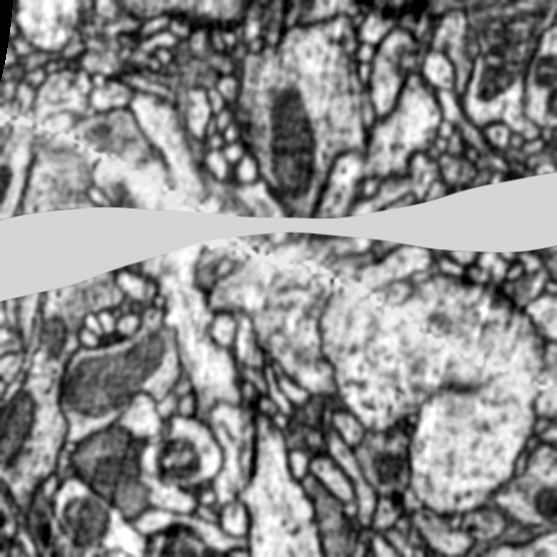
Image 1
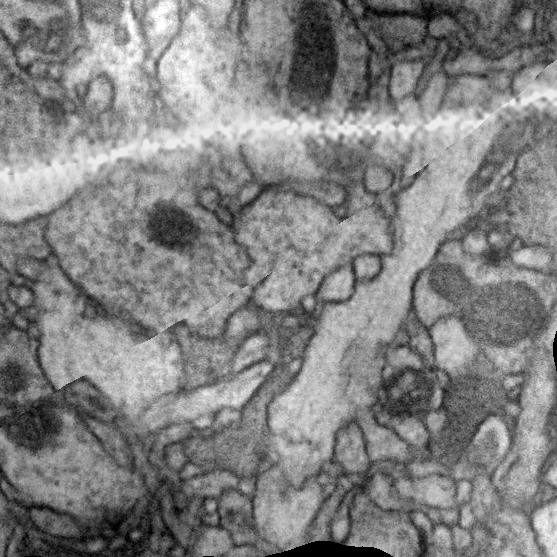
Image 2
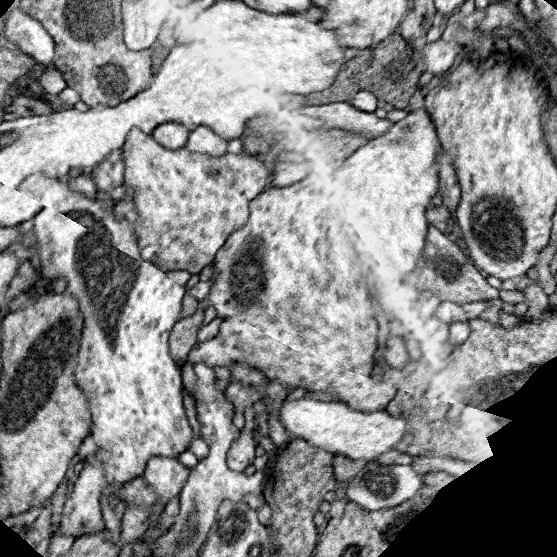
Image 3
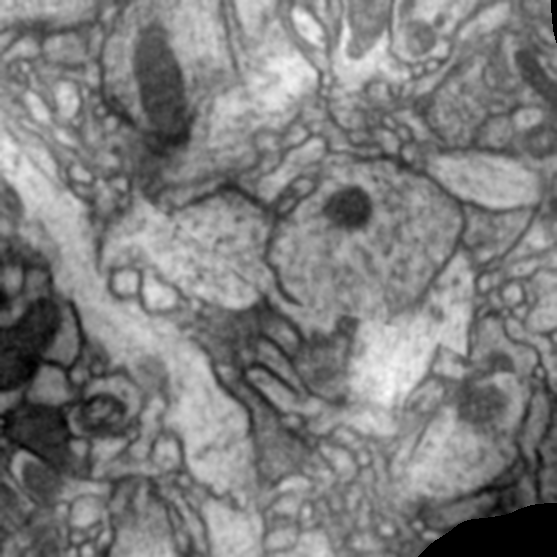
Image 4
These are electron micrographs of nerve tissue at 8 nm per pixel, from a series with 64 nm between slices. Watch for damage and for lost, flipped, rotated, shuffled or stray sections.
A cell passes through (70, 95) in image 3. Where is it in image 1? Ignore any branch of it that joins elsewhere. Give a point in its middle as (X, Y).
(125, 326)

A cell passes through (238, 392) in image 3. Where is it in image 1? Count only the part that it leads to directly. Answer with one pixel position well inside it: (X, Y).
(456, 174)

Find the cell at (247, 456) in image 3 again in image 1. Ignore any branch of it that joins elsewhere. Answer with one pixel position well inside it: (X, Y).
(497, 137)

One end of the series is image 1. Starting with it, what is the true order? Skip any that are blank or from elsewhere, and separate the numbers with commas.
1, 4, 2, 3

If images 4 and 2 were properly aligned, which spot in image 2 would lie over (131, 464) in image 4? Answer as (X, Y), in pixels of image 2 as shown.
(385, 447)

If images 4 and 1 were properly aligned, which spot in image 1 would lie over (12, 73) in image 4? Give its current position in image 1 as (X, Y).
(152, 63)

